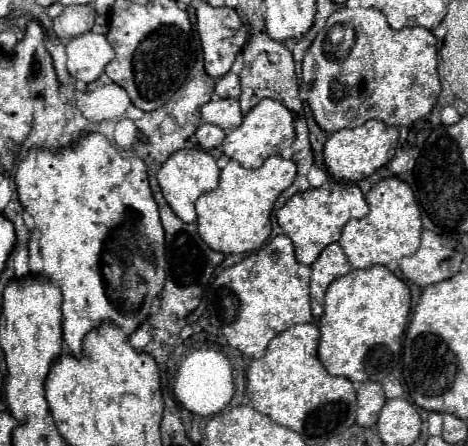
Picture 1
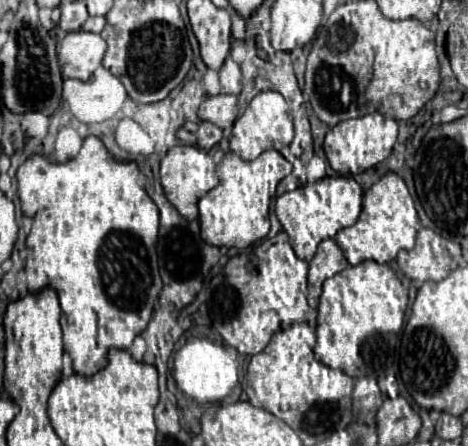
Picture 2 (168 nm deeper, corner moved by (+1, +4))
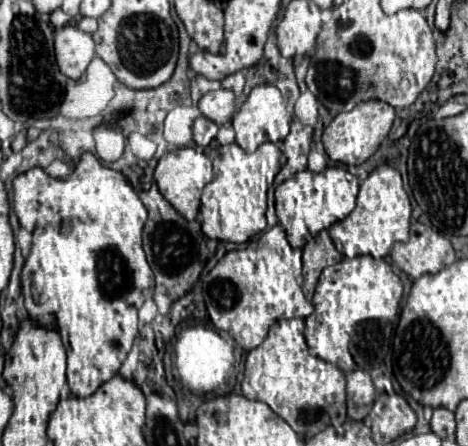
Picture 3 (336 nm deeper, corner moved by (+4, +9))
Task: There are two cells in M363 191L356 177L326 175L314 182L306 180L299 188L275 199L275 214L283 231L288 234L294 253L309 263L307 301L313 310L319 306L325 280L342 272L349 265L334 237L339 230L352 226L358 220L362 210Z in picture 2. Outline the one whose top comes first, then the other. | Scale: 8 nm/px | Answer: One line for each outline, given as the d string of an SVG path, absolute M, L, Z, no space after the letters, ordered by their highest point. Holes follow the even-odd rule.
M326 175L314 182L306 180L299 188L275 199L275 214L283 231L288 234L290 245L298 258L309 263L320 243L326 239L334 239L339 230L356 223L362 210L363 191L356 177Z
M326 239L320 245L314 258L309 262L307 301L316 310L322 295L323 284L334 274L342 272L349 265L344 252L334 239Z

